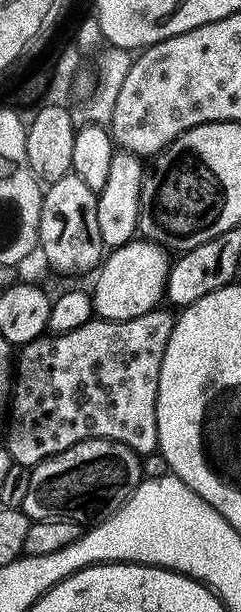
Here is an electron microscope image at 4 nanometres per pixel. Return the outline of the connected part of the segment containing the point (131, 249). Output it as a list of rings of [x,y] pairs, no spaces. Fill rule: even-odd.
[[[136,239],[127,245],[122,245],[119,249],[110,250],[94,274],[95,289],[90,290],[94,316],[105,321],[128,321],[137,319],[137,315],[145,315],[164,300],[167,292],[167,272],[170,270],[171,261],[168,250],[152,241]]]

